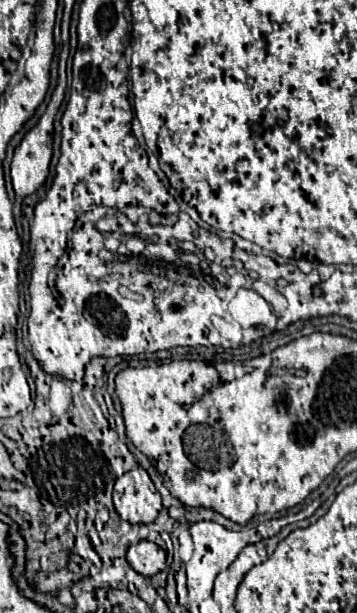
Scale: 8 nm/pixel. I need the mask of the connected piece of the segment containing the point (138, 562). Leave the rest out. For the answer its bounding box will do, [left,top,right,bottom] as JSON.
[126,541,166,577]

